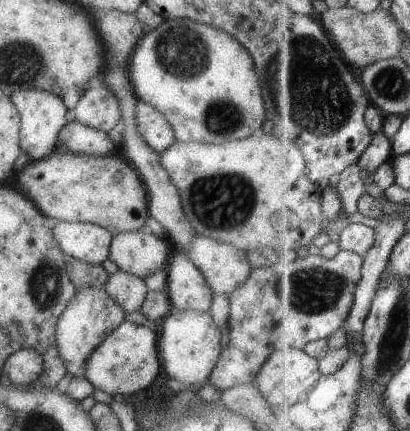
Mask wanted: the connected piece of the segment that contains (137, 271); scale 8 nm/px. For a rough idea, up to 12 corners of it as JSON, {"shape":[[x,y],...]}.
{"shape":[[143,229],[115,234],[109,259],[142,280],[165,268],[165,237]]}

